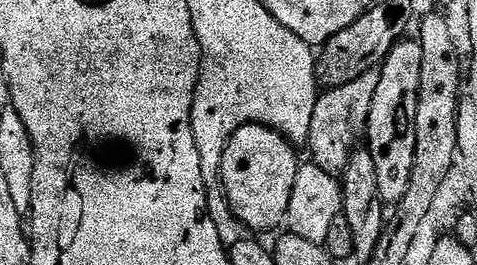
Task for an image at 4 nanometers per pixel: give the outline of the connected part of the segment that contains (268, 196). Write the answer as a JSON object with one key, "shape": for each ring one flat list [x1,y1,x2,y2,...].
{"shape":[[244,125,235,131,235,135,231,135,221,160,221,182,225,188,225,200,246,230,265,233,286,220,299,168,297,153,298,150,289,144,282,133,268,129,265,125]]}

